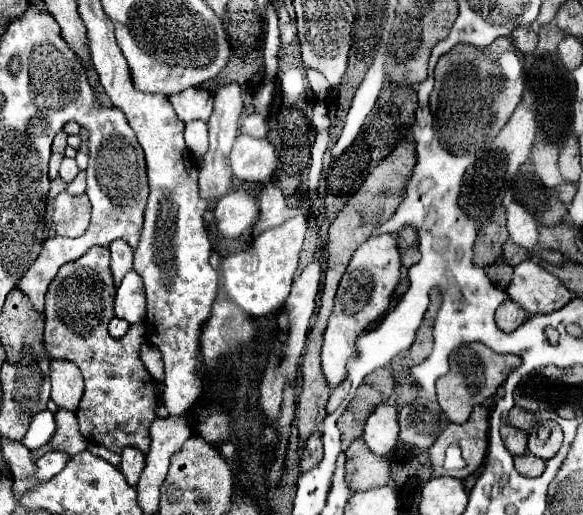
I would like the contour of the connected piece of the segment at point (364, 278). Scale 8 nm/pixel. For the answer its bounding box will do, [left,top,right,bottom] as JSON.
[322,234,400,388]

